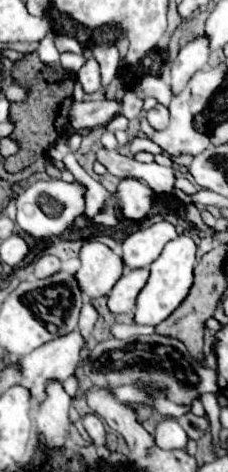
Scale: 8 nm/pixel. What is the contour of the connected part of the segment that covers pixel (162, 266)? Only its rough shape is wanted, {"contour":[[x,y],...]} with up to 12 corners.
{"contour":[[182,234],[150,264],[136,324],[160,324],[194,284],[196,242]]}

